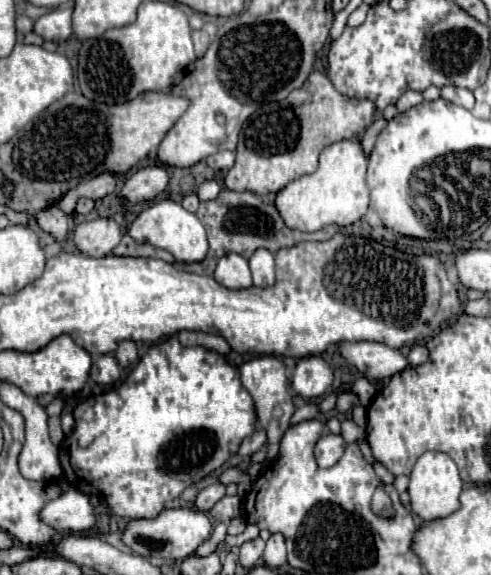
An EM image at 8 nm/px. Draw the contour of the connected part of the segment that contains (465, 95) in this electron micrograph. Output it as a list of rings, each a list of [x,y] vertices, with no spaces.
[[[444,86],[442,98],[448,102],[454,102],[458,106],[464,106],[468,110],[474,108],[474,94],[468,88],[456,88],[456,86]]]

